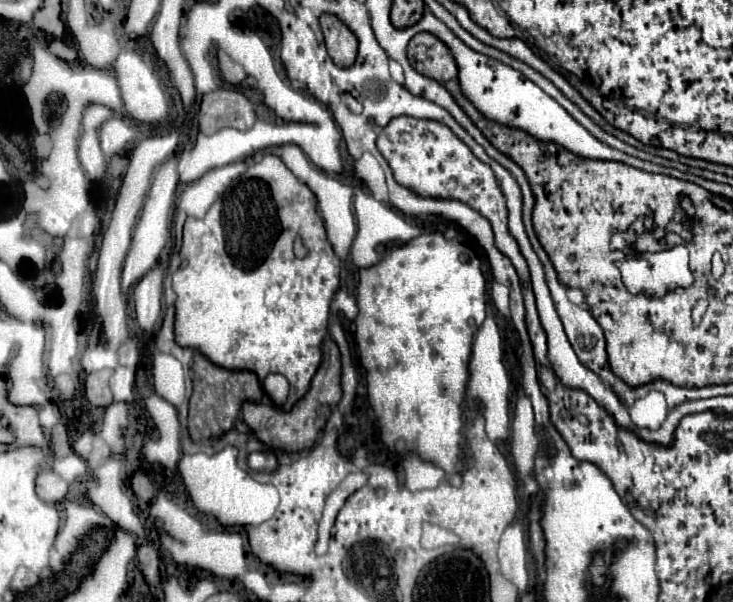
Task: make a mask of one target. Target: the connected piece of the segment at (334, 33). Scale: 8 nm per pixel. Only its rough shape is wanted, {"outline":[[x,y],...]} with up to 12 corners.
{"outline":[[321,15],[325,47],[337,67],[351,67],[357,37],[335,17]]}

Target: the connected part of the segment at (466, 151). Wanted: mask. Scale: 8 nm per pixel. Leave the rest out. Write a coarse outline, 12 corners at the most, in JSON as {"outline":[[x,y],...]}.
{"outline":[[395,117],[377,149],[401,185],[477,209],[521,281],[535,361],[547,365],[529,269],[489,165],[447,125]]}

